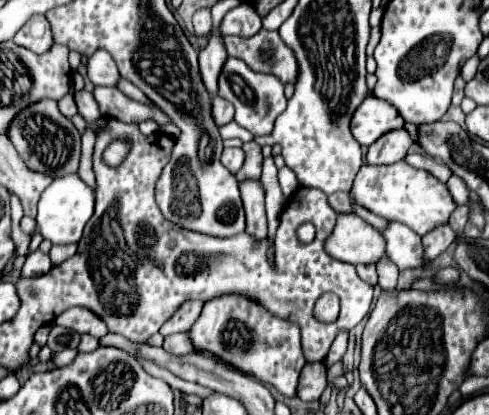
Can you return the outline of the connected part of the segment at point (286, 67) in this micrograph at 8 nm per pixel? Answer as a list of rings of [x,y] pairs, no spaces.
[[[261,29],[257,35],[247,39],[223,37],[223,43],[231,57],[243,59],[253,71],[273,73],[283,83],[295,83],[297,61],[277,31]]]

